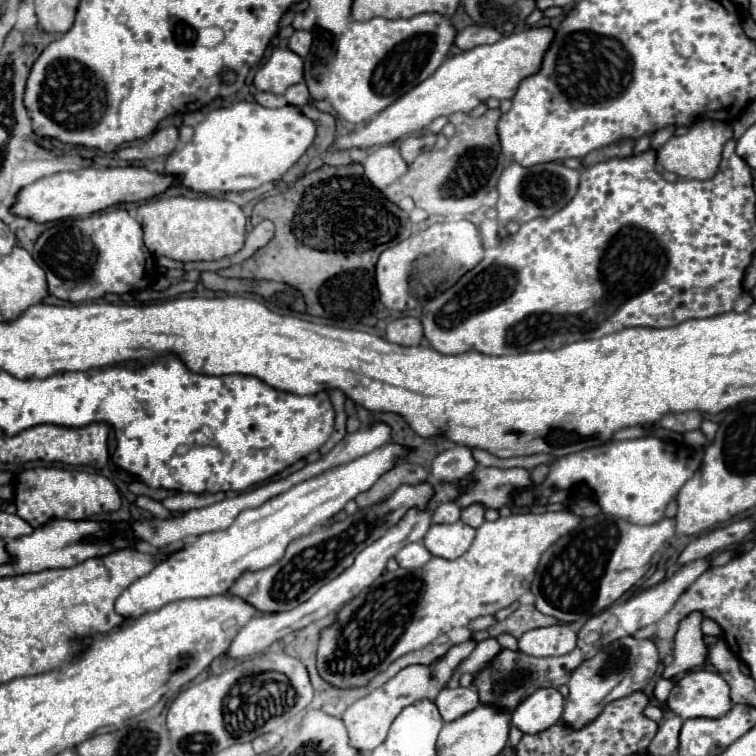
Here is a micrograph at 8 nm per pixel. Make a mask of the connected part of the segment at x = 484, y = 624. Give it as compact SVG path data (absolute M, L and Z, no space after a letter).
M487 615L487 617L477 617L477 619L473 619L469 625L467 625L467 629L469 631L483 631L483 629L487 629L487 627L491 627L495 623L495 619L491 617L491 615Z

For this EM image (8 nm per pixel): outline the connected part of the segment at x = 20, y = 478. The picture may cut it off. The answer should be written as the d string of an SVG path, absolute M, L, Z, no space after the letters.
M35 467L17 475L15 505L17 515L37 529L49 519L89 519L99 513L117 511L121 497L117 487L99 473L69 471L59 467Z

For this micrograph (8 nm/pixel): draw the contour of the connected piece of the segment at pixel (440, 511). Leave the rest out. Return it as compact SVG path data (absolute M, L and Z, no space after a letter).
M441 503L433 515L433 523L455 523L459 521L461 507L457 503Z

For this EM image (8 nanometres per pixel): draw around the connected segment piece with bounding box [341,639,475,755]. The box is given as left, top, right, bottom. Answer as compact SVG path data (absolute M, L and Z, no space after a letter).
M469 639L465 643L459 643L459 645L453 645L447 655L443 659L439 659L437 663L433 663L431 667L425 667L425 665L411 665L411 667L405 667L403 671L399 671L393 679L389 679L385 685L381 685L379 689L375 689L373 693L369 693L367 697L355 701L345 713L343 713L343 723L349 731L349 741L351 741L351 747L357 749L359 755L363 753L369 753L373 751L377 745L381 745L387 737L387 731L393 723L393 719L399 715L399 711L419 699L435 699L437 693L447 685L447 681L451 679L453 671L457 669L457 665L471 655L471 651L475 649L475 643Z

